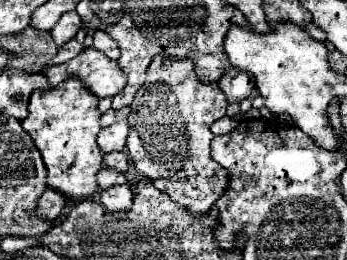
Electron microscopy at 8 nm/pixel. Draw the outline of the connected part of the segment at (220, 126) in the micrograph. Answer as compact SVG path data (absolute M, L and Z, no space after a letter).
M224 116L224 118L220 118L220 120L216 120L216 122L212 124L212 134L214 134L214 136L218 136L218 134L228 134L228 132L232 132L232 130L236 128L236 124L238 124L236 118Z

